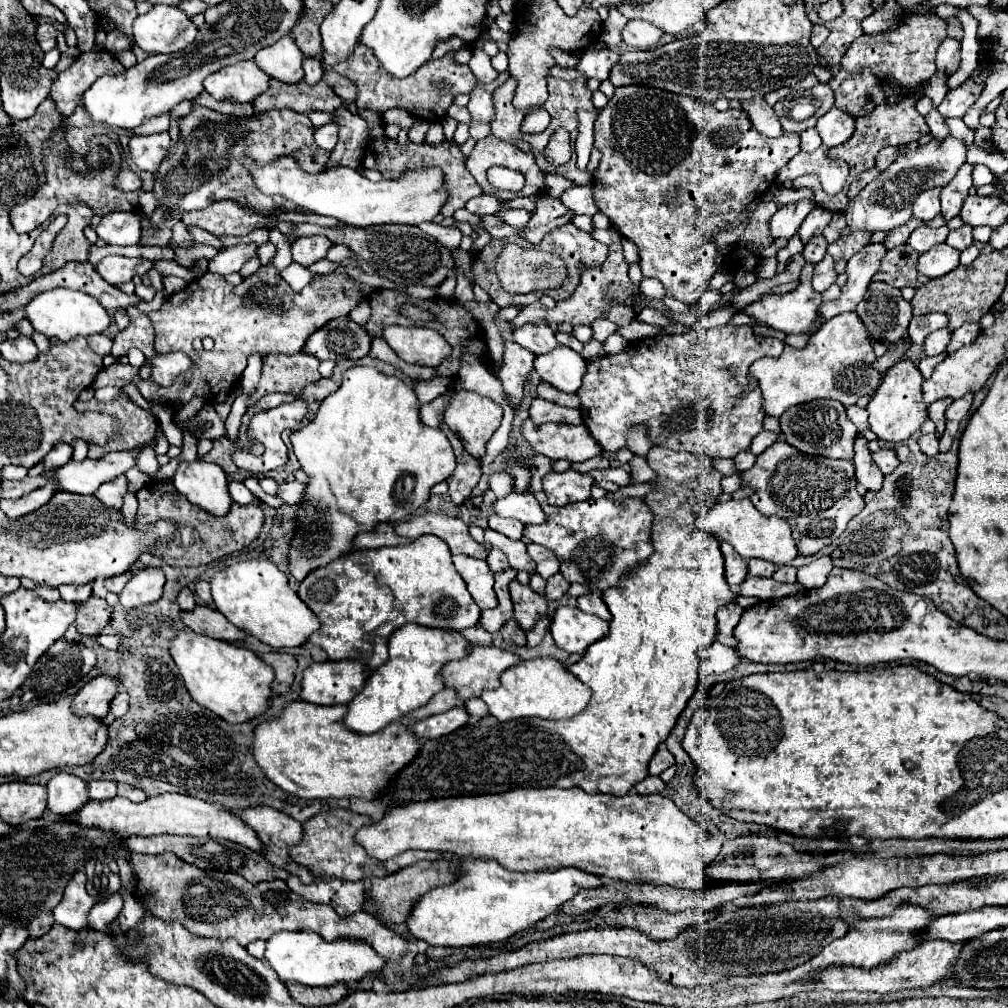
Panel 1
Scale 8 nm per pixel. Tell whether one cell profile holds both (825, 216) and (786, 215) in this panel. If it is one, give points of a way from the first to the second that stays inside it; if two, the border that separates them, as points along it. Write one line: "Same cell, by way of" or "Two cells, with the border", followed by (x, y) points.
Two cells, with the border (798, 234), (799, 228), (802, 226), (803, 220), (805, 220), (805, 218), (811, 213), (811, 210), (813, 210), (815, 206)

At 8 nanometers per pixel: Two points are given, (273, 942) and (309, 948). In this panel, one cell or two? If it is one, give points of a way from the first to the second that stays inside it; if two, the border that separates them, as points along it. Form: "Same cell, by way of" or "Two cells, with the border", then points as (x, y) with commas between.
Same cell, by way of (291, 946)

